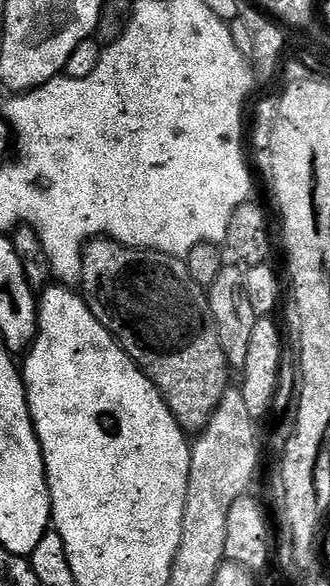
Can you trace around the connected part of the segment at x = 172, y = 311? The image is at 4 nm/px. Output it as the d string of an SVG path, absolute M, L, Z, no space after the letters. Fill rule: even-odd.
M99 238L90 241L82 250L81 284L80 295L86 301L88 310L92 310L100 326L114 335L119 346L136 362L138 369L158 387L158 393L164 398L168 410L172 410L183 432L201 432L231 383L232 372L224 358L218 333L212 327L207 289L197 284L192 274L188 274L185 259Z

